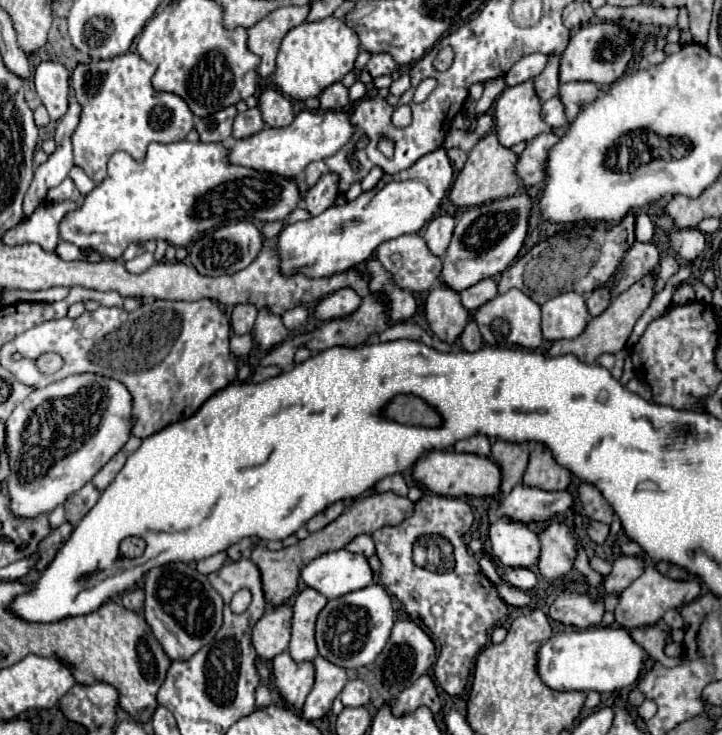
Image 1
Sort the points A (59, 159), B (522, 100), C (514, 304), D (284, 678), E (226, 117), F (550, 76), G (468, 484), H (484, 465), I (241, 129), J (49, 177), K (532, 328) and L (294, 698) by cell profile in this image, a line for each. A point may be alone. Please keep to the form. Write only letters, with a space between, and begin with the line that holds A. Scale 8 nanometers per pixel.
A J
B
C K
D L
E
F
G H
I

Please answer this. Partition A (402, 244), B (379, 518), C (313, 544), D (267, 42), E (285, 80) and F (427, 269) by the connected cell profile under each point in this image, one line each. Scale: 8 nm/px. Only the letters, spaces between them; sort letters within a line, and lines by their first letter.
A F
B C
D
E

